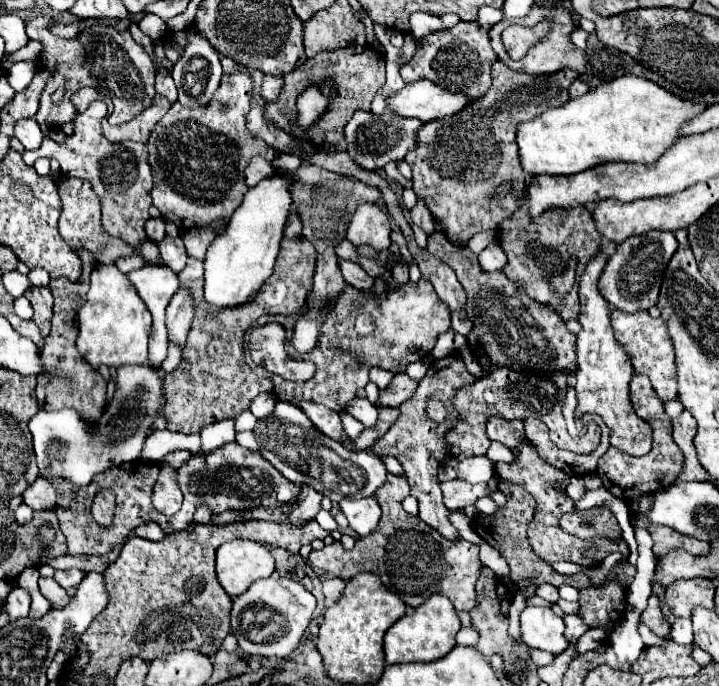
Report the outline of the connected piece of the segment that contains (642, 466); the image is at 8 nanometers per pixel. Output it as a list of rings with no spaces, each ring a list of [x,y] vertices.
[[[633,376],[631,380],[631,404],[633,410],[637,412],[639,418],[643,418],[645,422],[649,422],[649,426],[653,428],[653,448],[649,454],[641,456],[641,458],[633,458],[617,448],[609,448],[597,466],[597,476],[603,480],[603,486],[625,500],[635,500],[643,494],[653,494],[669,484],[673,484],[685,464],[685,454],[681,452],[681,448],[675,444],[675,440],[671,438],[671,420],[663,410],[663,402],[657,398],[657,394],[653,394],[653,386],[649,382],[649,378],[645,376]]]

